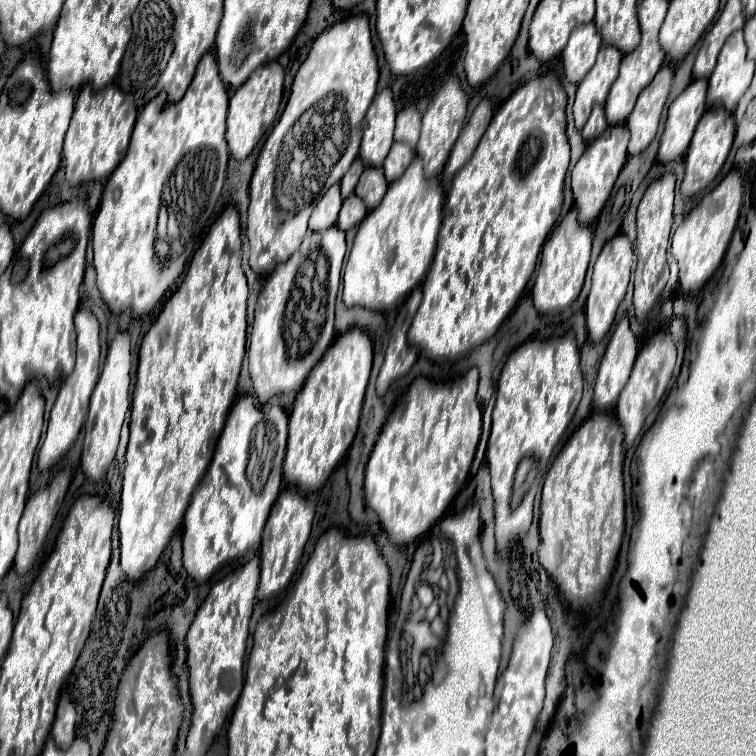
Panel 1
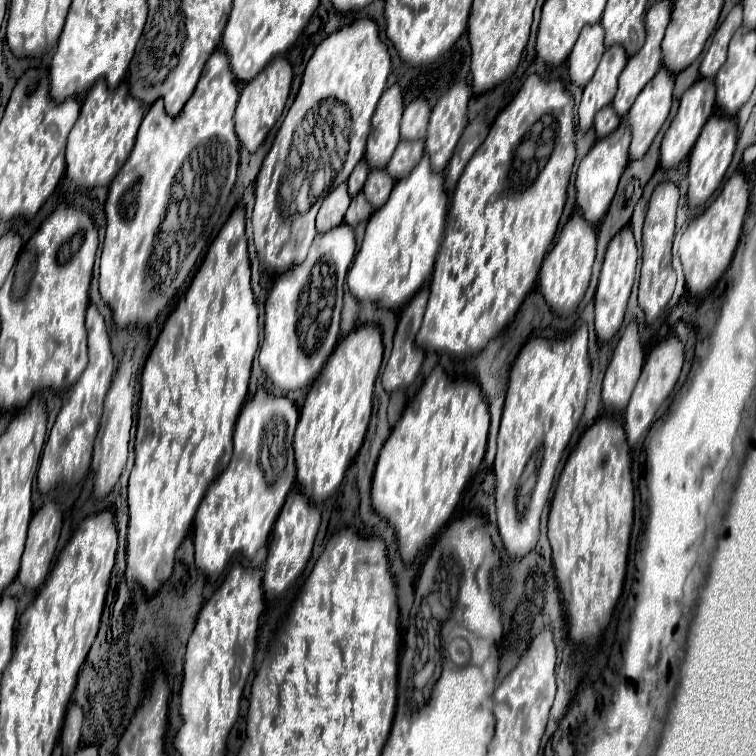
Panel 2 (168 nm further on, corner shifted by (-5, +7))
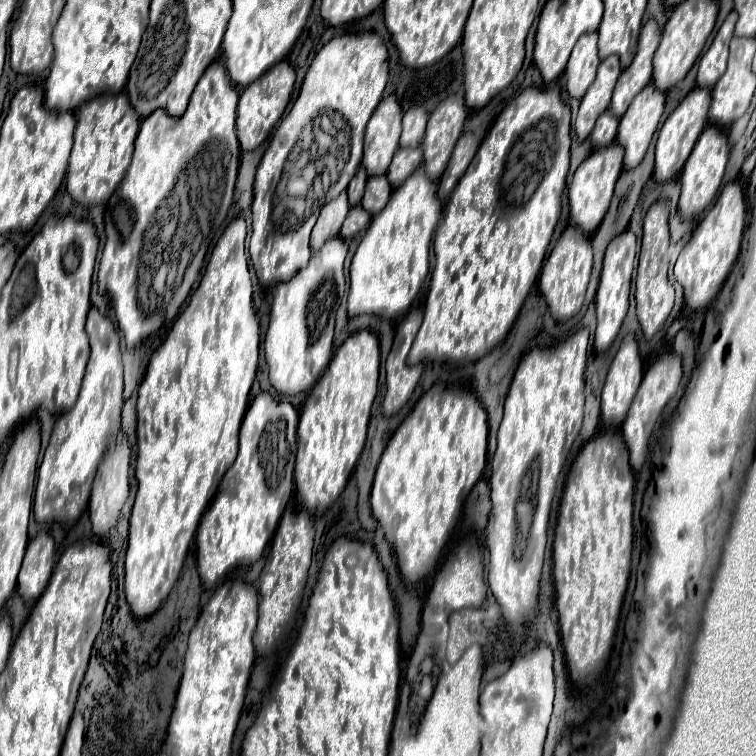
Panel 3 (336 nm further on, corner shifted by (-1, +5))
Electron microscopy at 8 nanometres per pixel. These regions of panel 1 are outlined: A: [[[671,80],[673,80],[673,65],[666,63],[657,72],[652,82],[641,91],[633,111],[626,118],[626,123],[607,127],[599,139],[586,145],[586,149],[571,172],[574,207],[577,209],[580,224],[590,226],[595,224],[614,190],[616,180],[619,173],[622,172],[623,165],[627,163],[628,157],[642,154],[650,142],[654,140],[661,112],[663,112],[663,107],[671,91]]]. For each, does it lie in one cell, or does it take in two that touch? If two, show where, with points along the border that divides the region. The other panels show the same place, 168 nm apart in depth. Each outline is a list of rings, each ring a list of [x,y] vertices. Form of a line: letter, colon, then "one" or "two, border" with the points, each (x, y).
A: two, border (626, 123), (629, 133), (627, 143), (628, 156)

